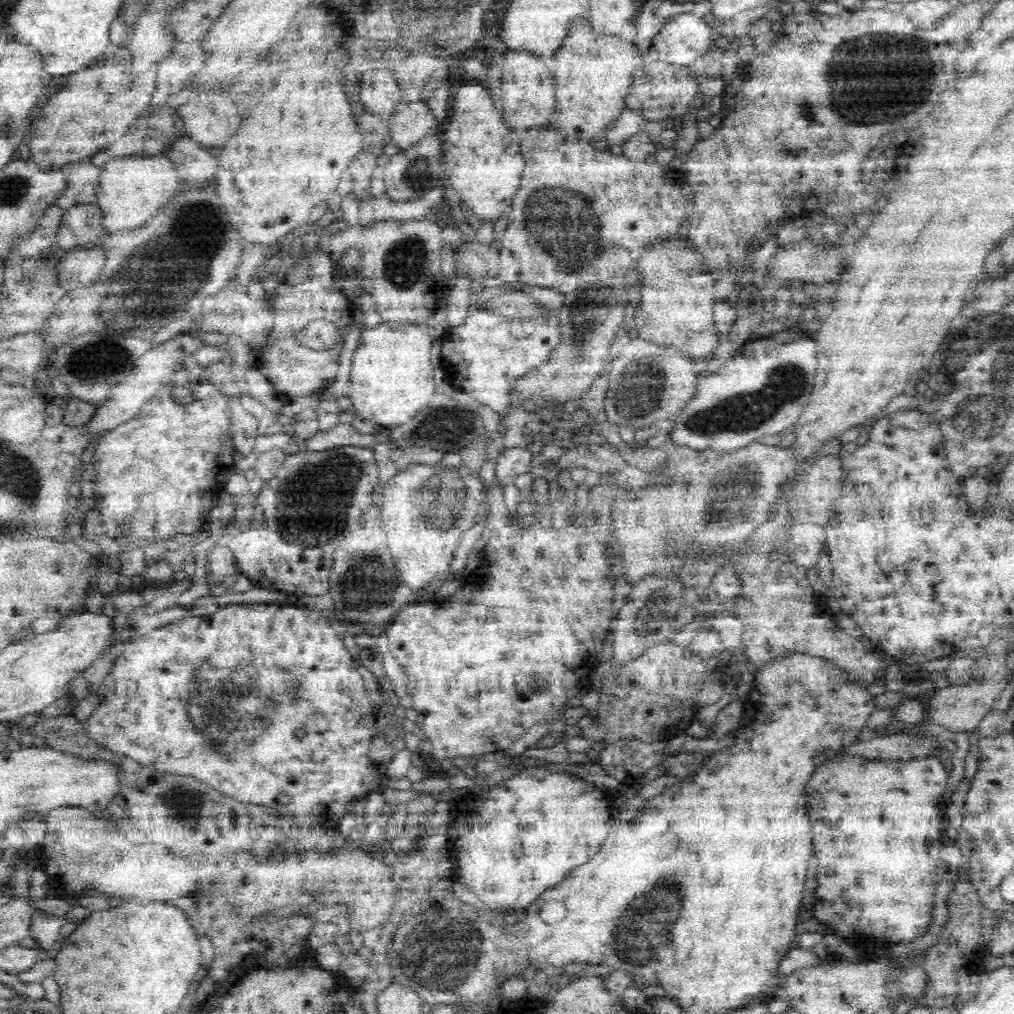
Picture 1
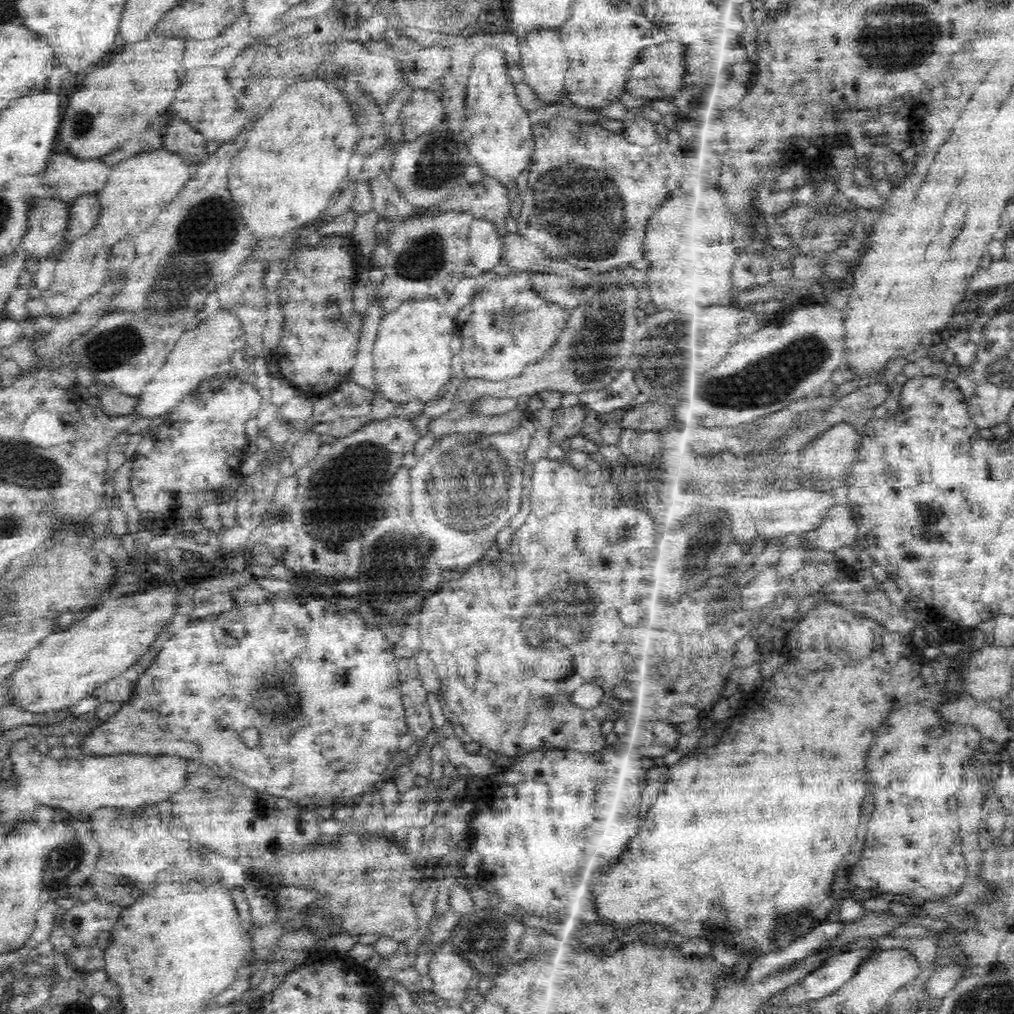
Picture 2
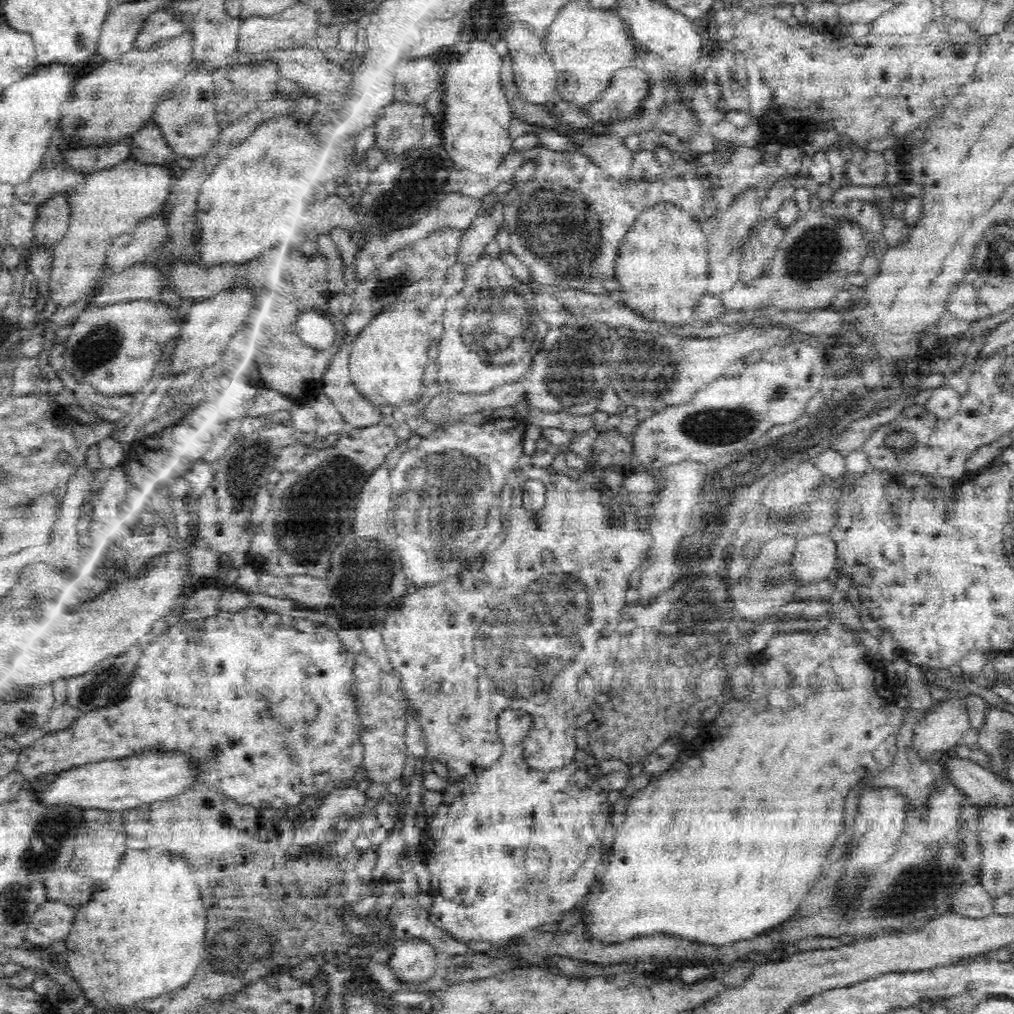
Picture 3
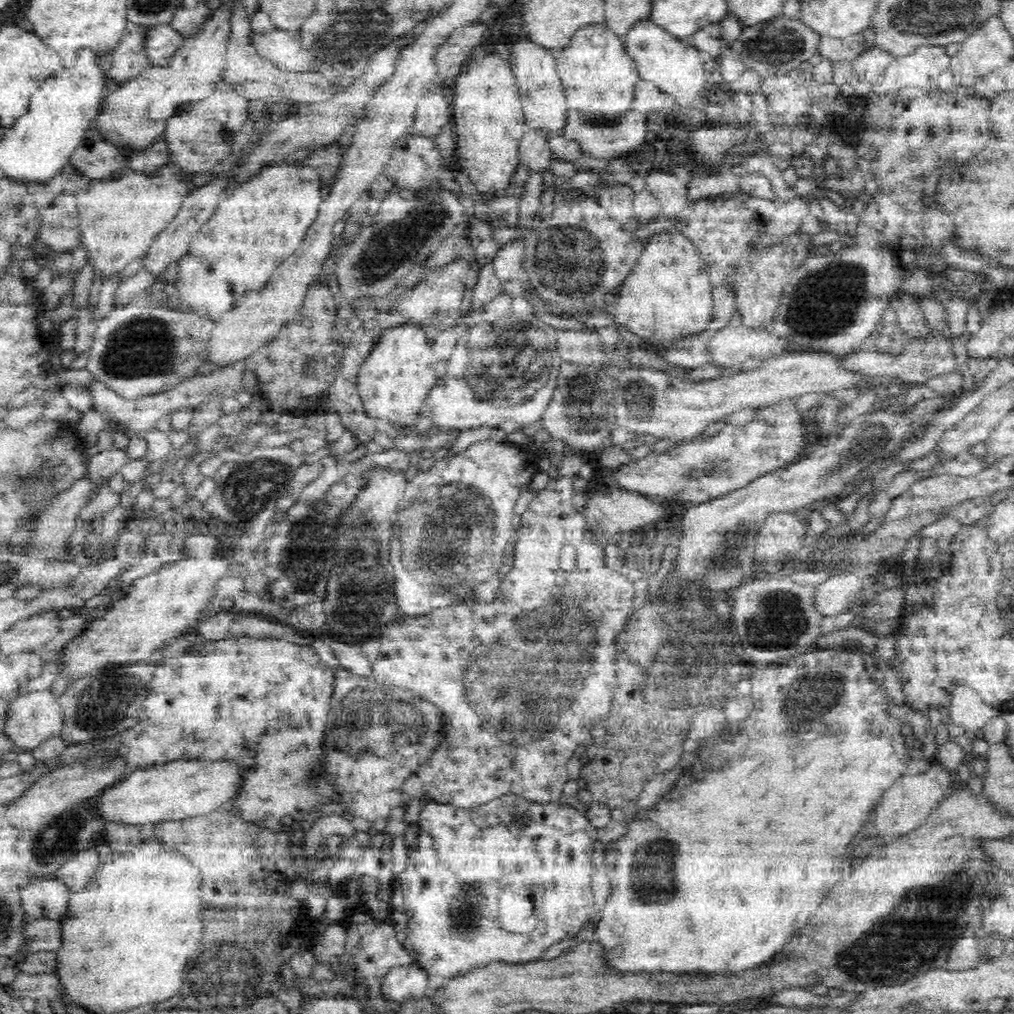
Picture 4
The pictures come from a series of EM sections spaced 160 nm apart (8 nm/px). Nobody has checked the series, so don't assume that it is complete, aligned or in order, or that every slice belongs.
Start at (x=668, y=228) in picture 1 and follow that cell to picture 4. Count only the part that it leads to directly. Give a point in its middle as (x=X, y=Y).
(x=576, y=261)

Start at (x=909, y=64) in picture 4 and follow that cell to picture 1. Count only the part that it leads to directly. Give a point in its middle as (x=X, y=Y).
(x=924, y=11)

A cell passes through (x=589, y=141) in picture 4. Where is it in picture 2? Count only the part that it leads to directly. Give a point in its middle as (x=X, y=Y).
(x=660, y=75)

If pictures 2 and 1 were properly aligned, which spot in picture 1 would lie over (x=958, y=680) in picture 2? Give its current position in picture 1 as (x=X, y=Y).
(x=921, y=723)

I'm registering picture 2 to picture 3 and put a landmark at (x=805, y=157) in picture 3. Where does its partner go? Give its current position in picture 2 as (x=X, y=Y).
(x=821, y=122)

